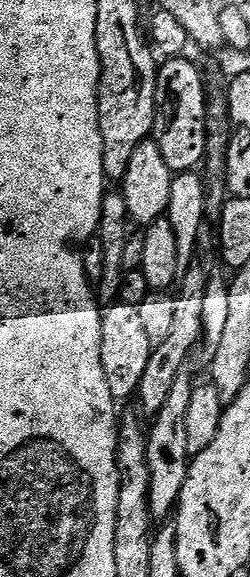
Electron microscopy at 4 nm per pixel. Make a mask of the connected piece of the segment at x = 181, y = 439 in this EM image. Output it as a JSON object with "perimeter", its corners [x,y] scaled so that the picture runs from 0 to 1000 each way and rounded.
{"perimeter":[[[744,638],[700,652],[668,700],[608,726],[612,740],[588,745],[588,804],[600,818],[596,886],[616,899],[660,901],[708,882],[732,839],[748,832],[764,789],[748,776],[748,705],[764,702],[764,679],[780,667],[768,640]]]}

